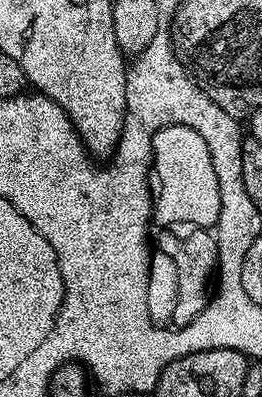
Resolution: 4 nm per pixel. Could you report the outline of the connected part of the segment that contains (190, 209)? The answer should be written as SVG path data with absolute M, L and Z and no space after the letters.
M188 128L163 131L156 140L156 154L159 156L162 189L168 200L171 200L169 217L185 218L188 222L202 223L202 225L210 224L219 210L219 190L212 162L207 150L204 150L200 136Z

